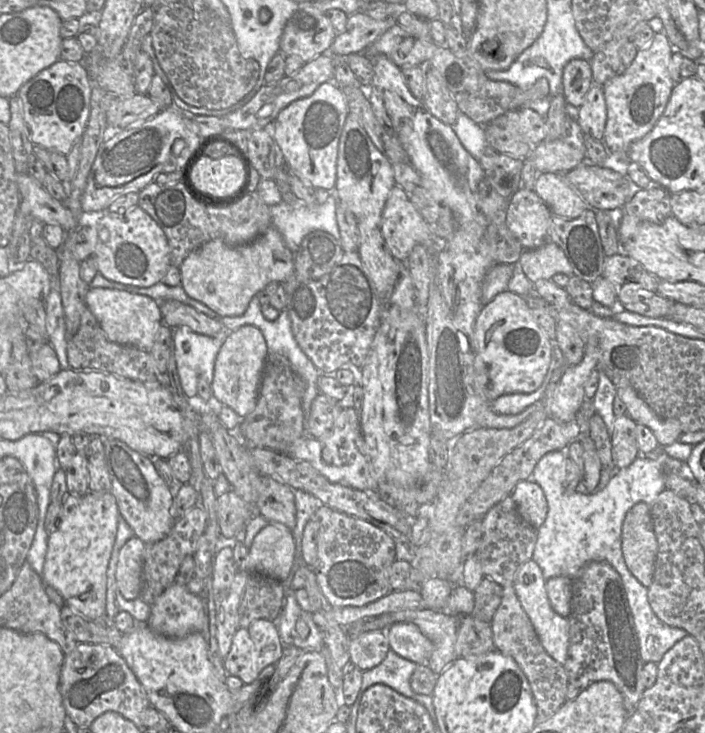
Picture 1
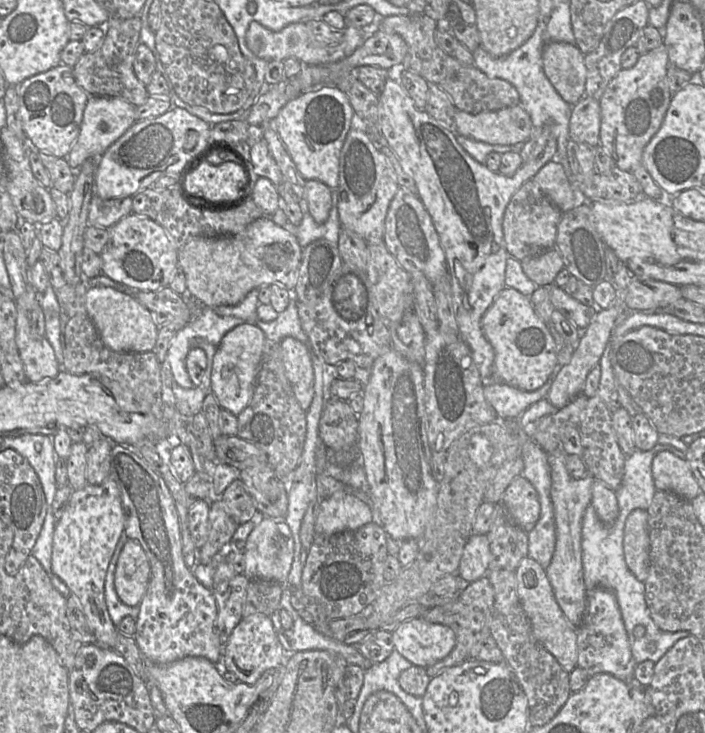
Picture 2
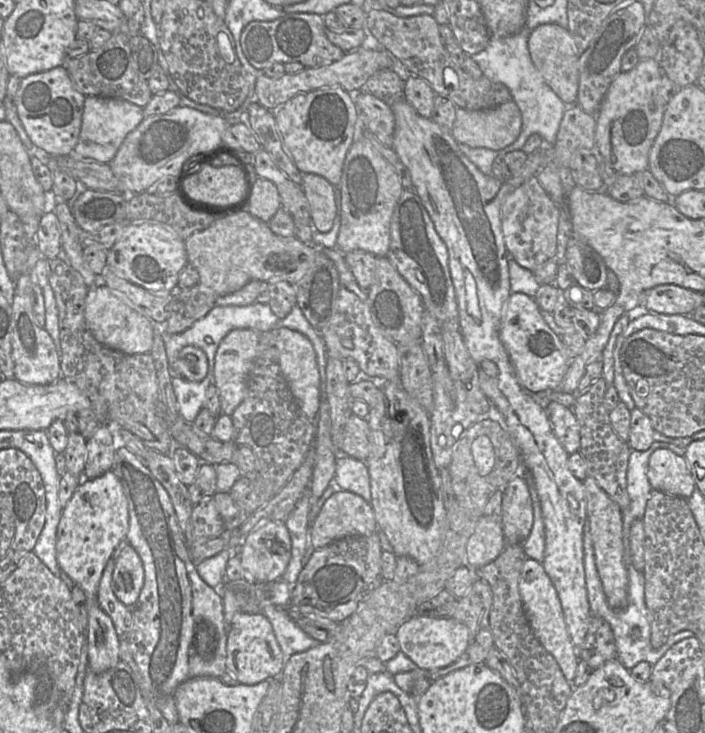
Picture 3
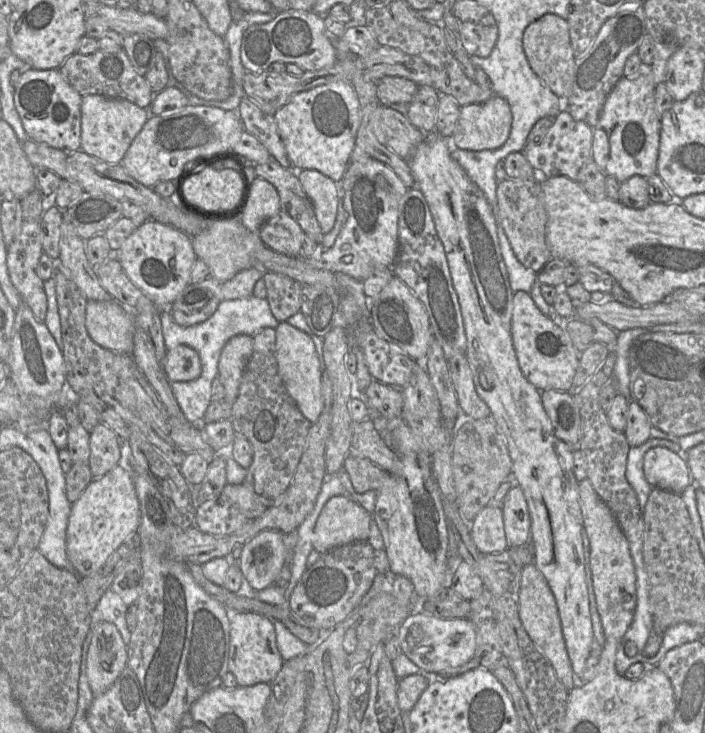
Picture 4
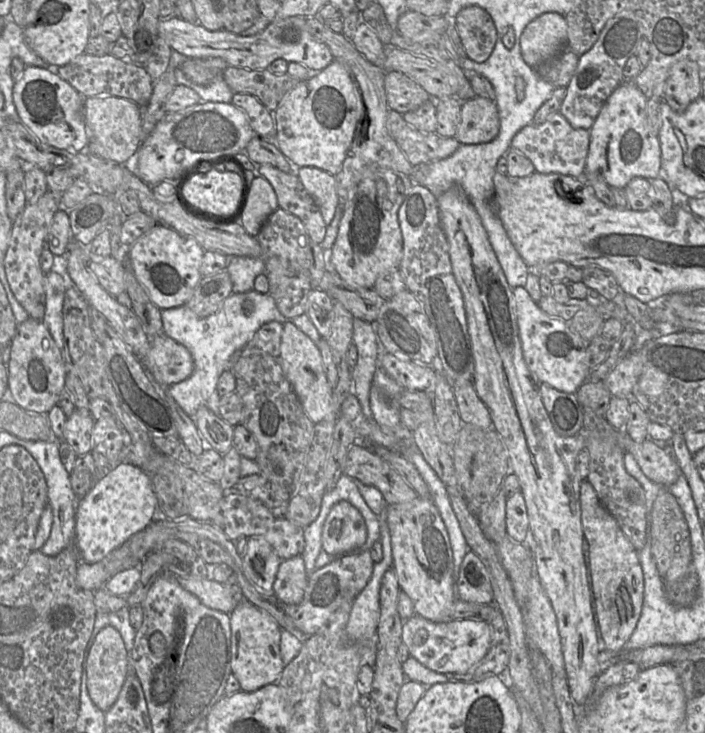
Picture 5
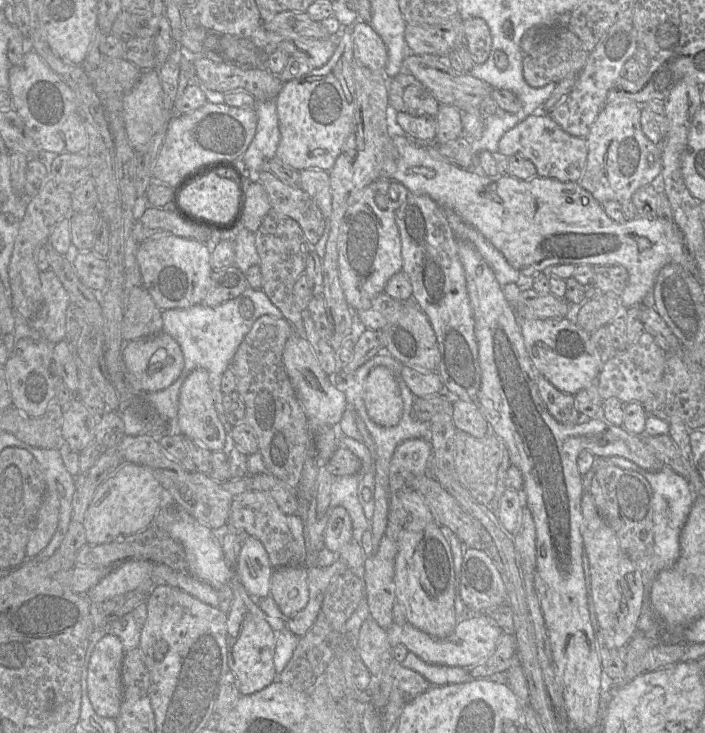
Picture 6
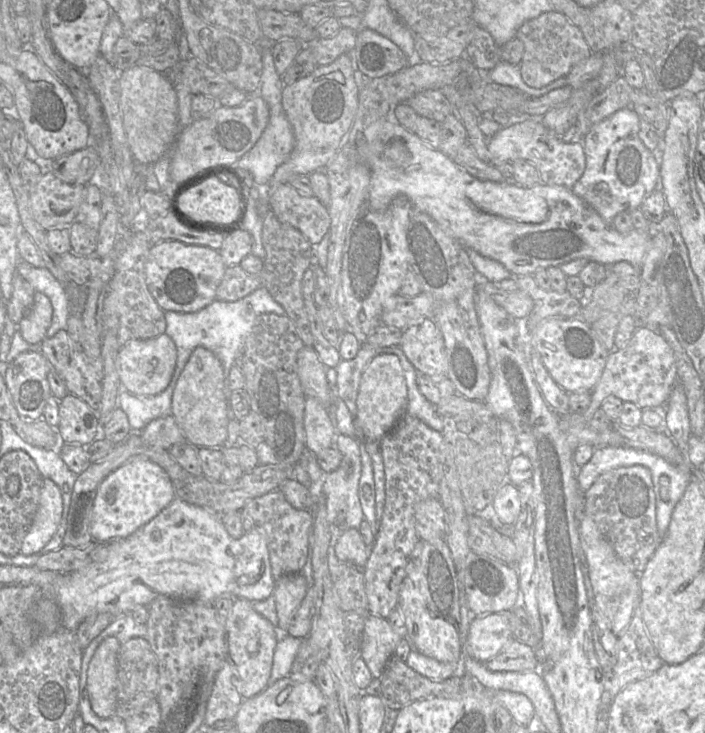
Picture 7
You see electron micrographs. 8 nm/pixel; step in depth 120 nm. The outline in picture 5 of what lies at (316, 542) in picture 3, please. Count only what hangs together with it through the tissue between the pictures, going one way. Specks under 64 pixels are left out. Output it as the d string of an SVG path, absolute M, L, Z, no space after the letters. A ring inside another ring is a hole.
M348 501L337 502L330 510L322 530L322 549L338 557L362 548L367 538L365 520Z

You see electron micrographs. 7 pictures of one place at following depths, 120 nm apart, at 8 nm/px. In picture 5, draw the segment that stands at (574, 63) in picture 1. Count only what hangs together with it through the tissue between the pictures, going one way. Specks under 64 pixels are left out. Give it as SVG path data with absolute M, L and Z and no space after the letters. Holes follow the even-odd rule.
M557 12L544 13L531 21L520 38L522 58L534 69L557 56L566 44L566 18Z

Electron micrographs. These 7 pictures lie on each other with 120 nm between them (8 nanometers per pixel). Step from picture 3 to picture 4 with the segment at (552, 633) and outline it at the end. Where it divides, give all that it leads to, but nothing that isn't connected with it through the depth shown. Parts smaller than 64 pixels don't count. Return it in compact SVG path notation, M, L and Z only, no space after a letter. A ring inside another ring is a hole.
M534 563L522 568L519 592L519 617L531 640L551 662L557 678L570 691L577 686L578 679L568 656L561 621L555 598L543 574Z

